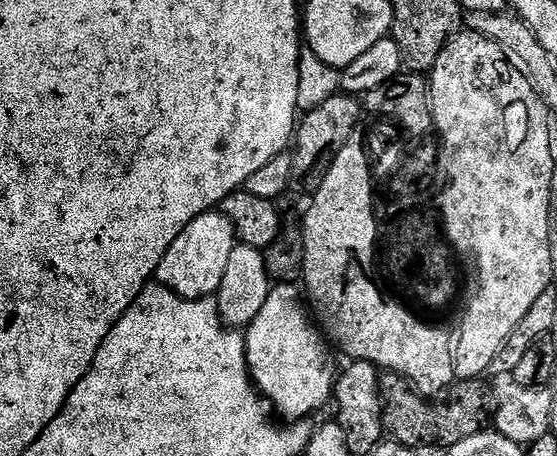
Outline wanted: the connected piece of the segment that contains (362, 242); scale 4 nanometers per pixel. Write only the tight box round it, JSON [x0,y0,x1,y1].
[301,137,455,397]

